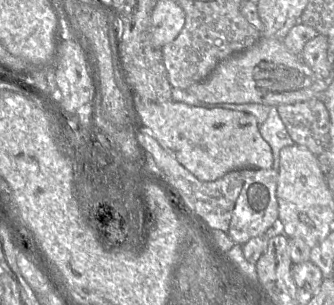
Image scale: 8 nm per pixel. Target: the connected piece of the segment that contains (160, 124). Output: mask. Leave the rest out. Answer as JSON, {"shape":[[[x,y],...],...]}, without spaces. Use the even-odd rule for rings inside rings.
{"shape":[[[139,95],[136,109],[142,127],[200,181],[215,181],[233,170],[273,167],[271,147],[261,136],[254,115],[229,109],[194,107],[174,100],[155,103]]]}

